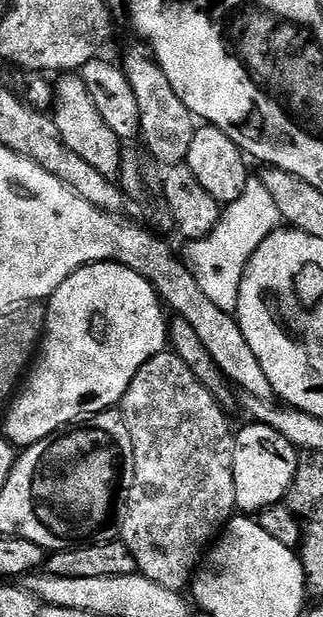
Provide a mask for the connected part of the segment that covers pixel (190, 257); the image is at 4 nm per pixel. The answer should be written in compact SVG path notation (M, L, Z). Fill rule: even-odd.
M250 177L247 186L235 200L222 209L219 223L209 236L203 239L188 241L181 252L182 263L185 263L191 276L199 285L199 290L207 295L224 312L236 313L238 306L239 286L242 274L255 250L282 225L279 208L272 200L271 194L263 186L260 177Z

